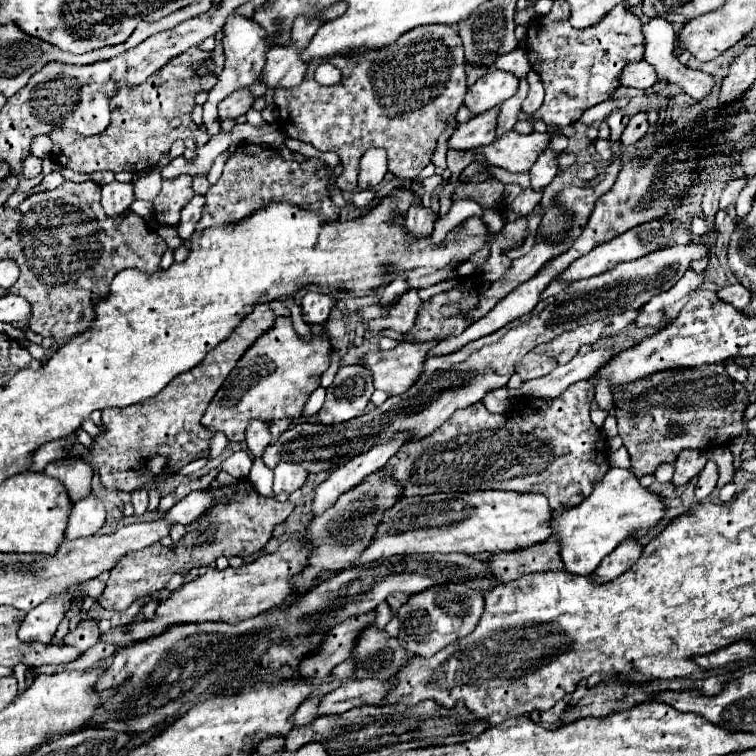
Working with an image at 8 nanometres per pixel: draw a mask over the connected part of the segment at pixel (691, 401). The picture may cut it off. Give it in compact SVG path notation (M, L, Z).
M700 365L668 369L628 383L612 391L614 395L614 417L618 421L618 435L632 459L632 471L636 477L652 475L660 463L674 463L678 453L684 449L708 451L718 445L728 445L734 437L744 431L744 411L748 407L748 391L742 383L732 381L724 365Z

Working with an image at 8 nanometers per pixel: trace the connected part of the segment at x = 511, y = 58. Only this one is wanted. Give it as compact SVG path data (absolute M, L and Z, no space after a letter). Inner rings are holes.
M514 49L514 51L506 53L506 55L500 55L494 61L494 69L514 73L516 77L526 77L526 73L530 71L530 61L528 61L524 49Z

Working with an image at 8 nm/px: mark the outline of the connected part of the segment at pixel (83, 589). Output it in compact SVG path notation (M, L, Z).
M93 578L78 586L77 589L82 594L86 594L89 597L93 598L94 600L98 600L104 588L105 588L105 583L100 581L98 578Z

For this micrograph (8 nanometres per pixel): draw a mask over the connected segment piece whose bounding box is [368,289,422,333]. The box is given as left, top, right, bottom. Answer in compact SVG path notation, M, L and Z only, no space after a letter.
M408 289L388 311L386 317L380 319L372 319L368 323L368 329L378 333L382 329L394 329L398 333L406 333L408 329L412 329L414 319L416 319L416 311L422 305L418 293L414 289Z

